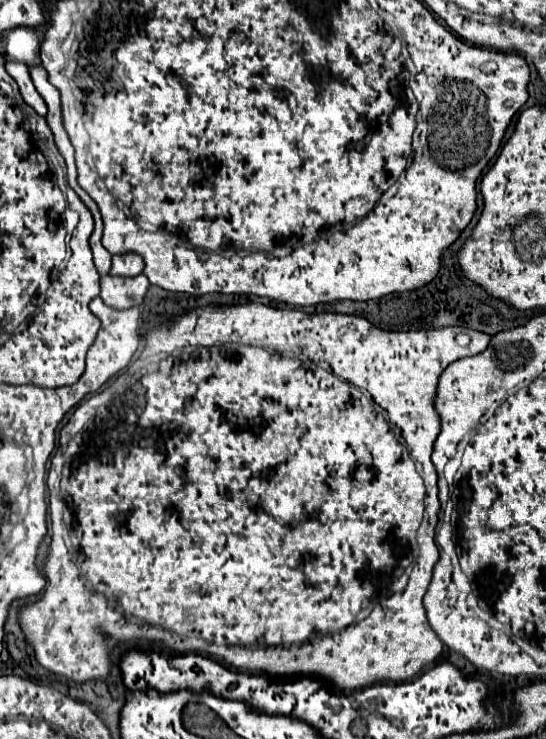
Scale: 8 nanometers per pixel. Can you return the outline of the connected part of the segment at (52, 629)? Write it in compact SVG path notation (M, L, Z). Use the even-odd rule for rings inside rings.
M263 304L205 306L185 316L179 316L163 326L153 328L147 334L147 346L141 358L123 374L119 374L105 390L101 390L99 394L83 402L73 412L73 418L69 420L69 424L63 428L63 432L67 432L67 438L73 438L73 440L69 440L65 450L67 460L61 474L59 496L53 496L49 502L51 520L53 520L51 554L45 564L45 576L49 584L41 600L21 608L21 628L25 632L27 642L33 646L41 666L55 674L67 676L69 680L75 680L75 682L105 678L111 668L113 652L119 646L125 646L131 640L144 640L149 644L161 642L163 630L160 628L165 628L169 632L179 634L177 644L165 642L165 646L169 646L171 650L215 654L227 664L231 662L233 668L241 668L245 672L265 672L271 676L319 676L321 680L331 682L331 686L335 686L341 692L355 692L377 682L405 682L415 678L423 668L427 668L435 658L439 658L443 650L443 642L427 624L423 606L423 596L431 582L433 566L439 560L439 548L435 546L433 530L437 524L440 502L438 475L431 462L431 450L441 424L439 424L435 406L431 404L431 398L435 396L439 374L451 362L483 352L489 340L491 336L487 334L479 334L475 330L467 330L459 326L441 328L441 330L385 332L369 324L365 318L357 318L357 316L301 314L291 310L269 308ZM307 324L311 324L311 348L305 352L299 352L297 350L299 346L291 346L291 344L307 344ZM415 536L417 536L419 547L417 560L413 562L413 568L409 570L405 580L399 580L397 576L393 578L393 586L391 586L393 568L397 570L397 566L401 566L401 558L407 558L409 550L413 550L411 544L415 544Z

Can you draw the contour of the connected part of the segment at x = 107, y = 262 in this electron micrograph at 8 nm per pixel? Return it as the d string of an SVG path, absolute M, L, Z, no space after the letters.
M91 208L91 214L93 214L93 220L95 220L95 230L89 238L89 246L91 246L91 252L93 252L93 262L95 262L95 268L101 276L109 274L109 266L111 266L111 254L103 248L101 244L101 234L103 234L103 222L101 222L101 214L97 208Z

